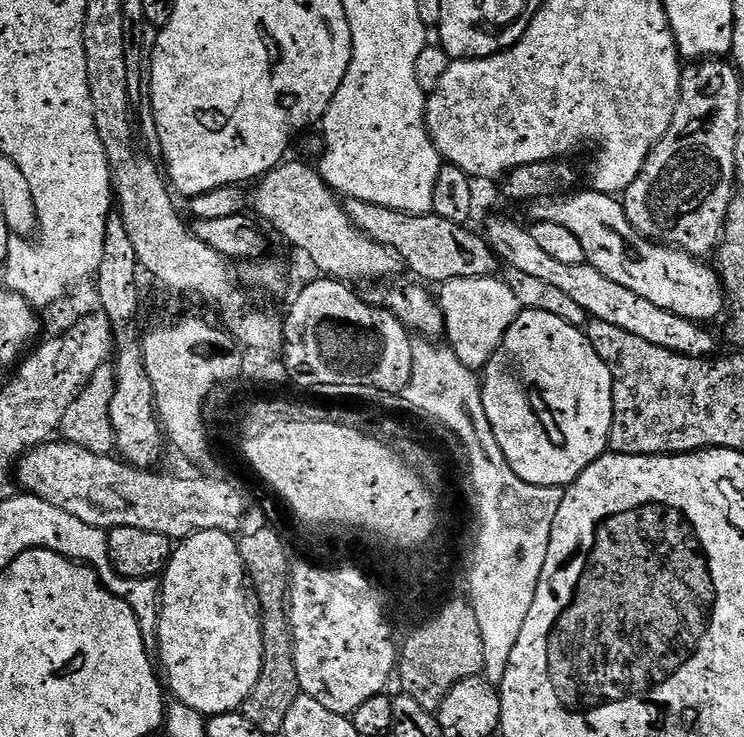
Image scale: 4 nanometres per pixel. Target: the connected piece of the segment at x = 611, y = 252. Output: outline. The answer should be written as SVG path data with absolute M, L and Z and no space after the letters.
M587 191L537 200L530 208L531 219L566 226L566 230L582 242L585 261L592 264L594 270L606 274L610 282L618 282L618 286L634 290L634 294L646 298L646 302L654 302L654 306L662 306L662 310L670 310L670 314L708 322L704 320L718 319L724 308L726 312L726 293L715 267L703 268L697 257L689 256L678 248L669 248L667 244L647 240L634 230L630 218L626 218L623 203L616 196Z

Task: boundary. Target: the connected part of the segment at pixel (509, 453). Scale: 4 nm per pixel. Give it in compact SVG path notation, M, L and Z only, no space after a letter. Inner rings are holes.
M524 310L506 330L502 346L482 369L482 402L494 438L508 464L527 484L539 488L564 488L573 484L590 465L605 455L612 429L612 375L598 358L594 346L581 329L542 314L542 310Z

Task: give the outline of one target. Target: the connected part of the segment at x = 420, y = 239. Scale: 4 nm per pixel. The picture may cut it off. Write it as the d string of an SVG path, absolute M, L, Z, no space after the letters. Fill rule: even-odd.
M348 200L346 207L349 218L354 222L354 226L358 226L358 230L362 230L374 242L389 248L401 265L413 272L413 277L429 285L439 286L454 278L486 278L497 275L496 253L481 233L479 236L478 233L471 232L471 227L446 222L446 218L431 214L415 216L361 200Z

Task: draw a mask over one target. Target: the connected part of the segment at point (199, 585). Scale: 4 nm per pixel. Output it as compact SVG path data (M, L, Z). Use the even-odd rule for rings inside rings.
M202 530L198 534L187 536L185 540L179 541L175 545L173 554L168 560L168 567L162 573L160 629L156 631L156 639L158 641L158 653L160 652L161 660L159 660L159 663L162 665L162 668L162 663L164 663L164 668L168 671L168 680L166 676L167 687L170 689L171 695L172 692L176 695L175 699L179 703L198 710L205 718L221 716L227 712L235 712L243 709L244 699L248 697L250 690L254 690L254 686L262 674L262 666L264 665L264 635L260 629L260 617L258 615L257 605L250 599L250 581L244 571L240 545L237 537L233 533L223 532L222 530Z

